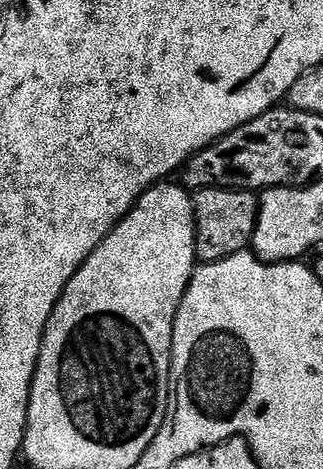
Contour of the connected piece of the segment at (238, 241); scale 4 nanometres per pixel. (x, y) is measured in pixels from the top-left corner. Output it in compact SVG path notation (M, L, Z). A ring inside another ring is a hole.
M200 189L193 194L194 251L199 262L228 259L251 248L256 219L258 197L248 189Z

